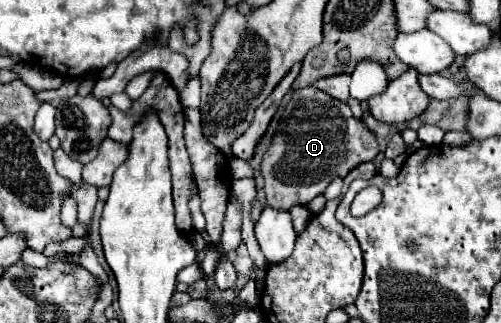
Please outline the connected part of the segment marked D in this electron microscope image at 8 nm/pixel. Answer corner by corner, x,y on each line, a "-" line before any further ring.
315,86
295,90
283,108
281,120
277,122
275,134
261,160
267,202
287,210
299,202
309,204
315,196
325,192
331,176
345,178
345,174
357,166
357,158
363,160
363,140
377,138
365,124
353,118
345,102
333,100

